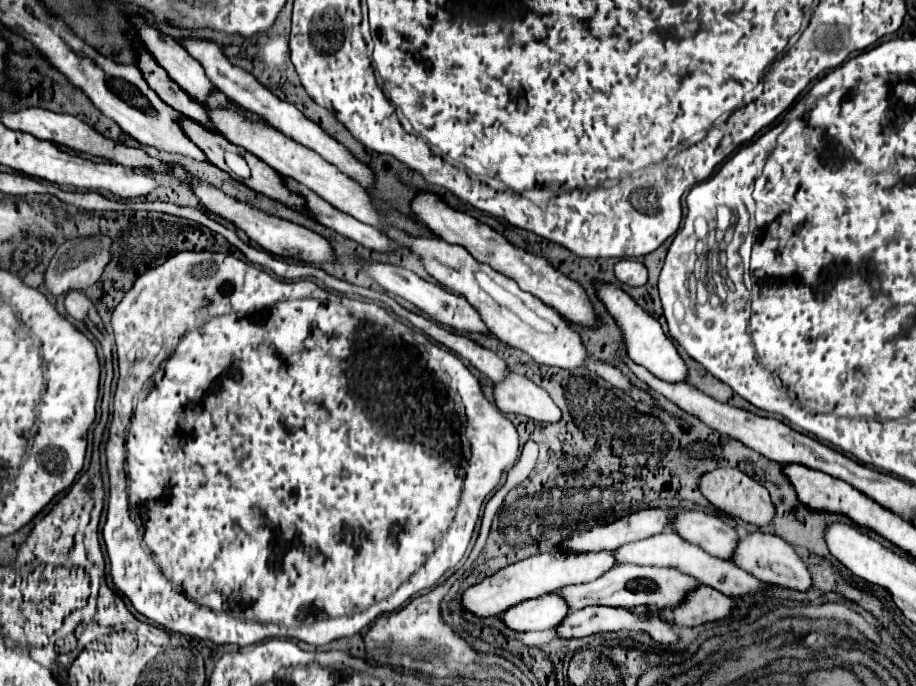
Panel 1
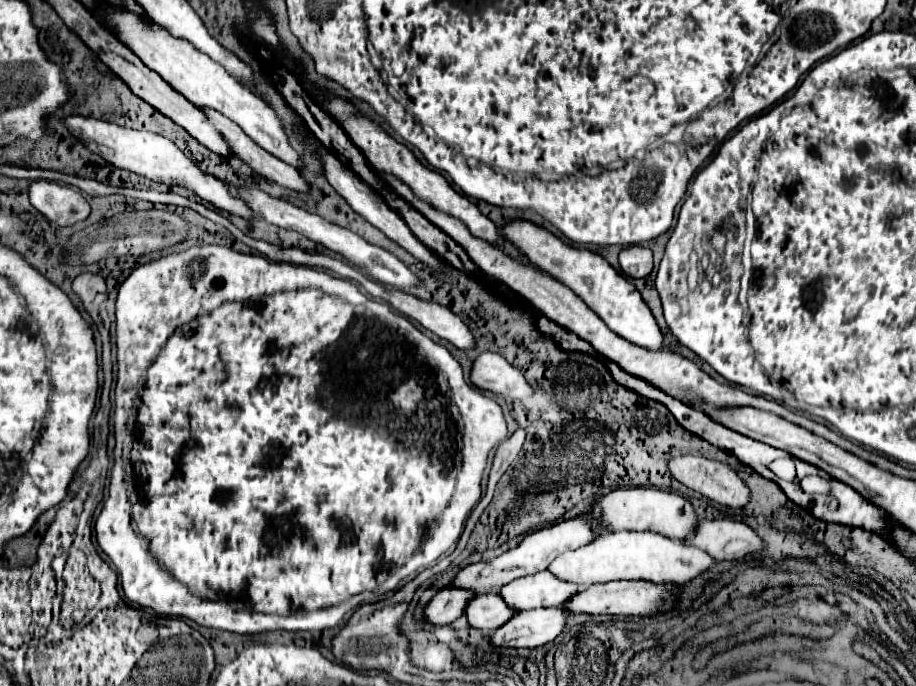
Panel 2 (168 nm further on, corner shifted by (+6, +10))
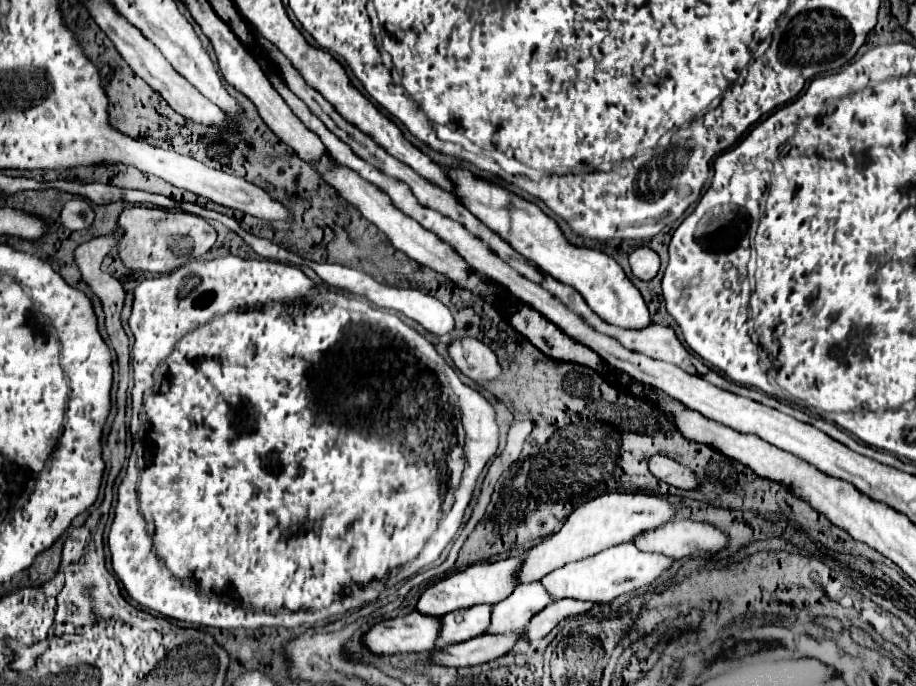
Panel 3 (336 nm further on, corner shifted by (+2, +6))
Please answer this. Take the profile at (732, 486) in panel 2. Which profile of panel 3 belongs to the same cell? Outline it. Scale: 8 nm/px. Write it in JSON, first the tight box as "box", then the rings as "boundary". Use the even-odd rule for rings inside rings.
{"box":[648,456,702,490],"boundary":[[[652,456],[648,460],[648,466],[656,478],[660,478],[666,484],[672,484],[676,488],[698,490],[698,486],[702,486],[700,478],[688,466],[682,466],[680,462],[674,462],[666,456]]]}

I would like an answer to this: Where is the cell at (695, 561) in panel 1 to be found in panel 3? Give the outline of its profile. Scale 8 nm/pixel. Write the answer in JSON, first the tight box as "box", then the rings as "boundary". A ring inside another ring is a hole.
{"box":[540,542,672,602],"boundary":[[[634,542],[610,546],[590,558],[568,562],[562,568],[556,568],[554,572],[546,574],[540,582],[544,588],[552,594],[554,600],[560,598],[574,598],[574,600],[592,600],[592,602],[610,602],[622,594],[636,592],[640,588],[650,586],[654,580],[658,580],[666,570],[672,566],[672,558],[666,558],[666,554],[648,554],[644,550],[638,550]]]}

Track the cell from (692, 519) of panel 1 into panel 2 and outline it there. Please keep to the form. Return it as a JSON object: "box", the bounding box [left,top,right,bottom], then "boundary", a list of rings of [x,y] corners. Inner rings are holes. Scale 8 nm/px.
{"box":[590,488,698,540],"boundary":[[[624,488],[608,492],[592,504],[590,516],[594,516],[594,534],[600,536],[604,532],[658,532],[662,536],[668,536],[672,540],[688,538],[694,532],[694,524],[698,522],[698,516],[692,508],[692,504],[682,498],[680,494],[658,490],[658,488]]]}

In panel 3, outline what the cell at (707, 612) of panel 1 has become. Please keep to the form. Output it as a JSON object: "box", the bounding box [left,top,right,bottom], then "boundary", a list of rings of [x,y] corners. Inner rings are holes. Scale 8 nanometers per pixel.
{"box":[524,598,598,640],"boundary":[[[564,598],[564,600],[556,600],[550,606],[546,606],[540,614],[536,614],[530,624],[524,628],[526,640],[538,640],[542,636],[546,636],[554,626],[558,626],[560,620],[568,618],[568,616],[578,616],[578,614],[586,614],[590,610],[598,608],[596,602],[578,602],[574,598]]]}

